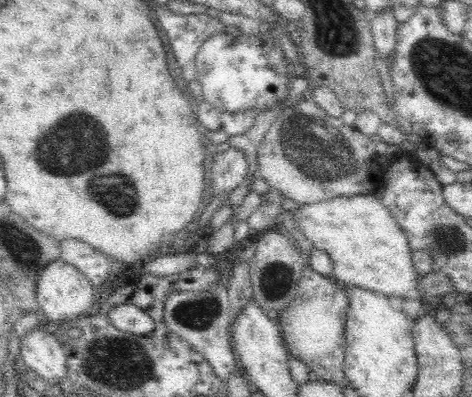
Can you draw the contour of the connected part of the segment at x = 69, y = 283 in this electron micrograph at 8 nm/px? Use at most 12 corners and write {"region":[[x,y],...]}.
{"region":[[63,259],[37,277],[44,322],[91,313],[92,283]]}

